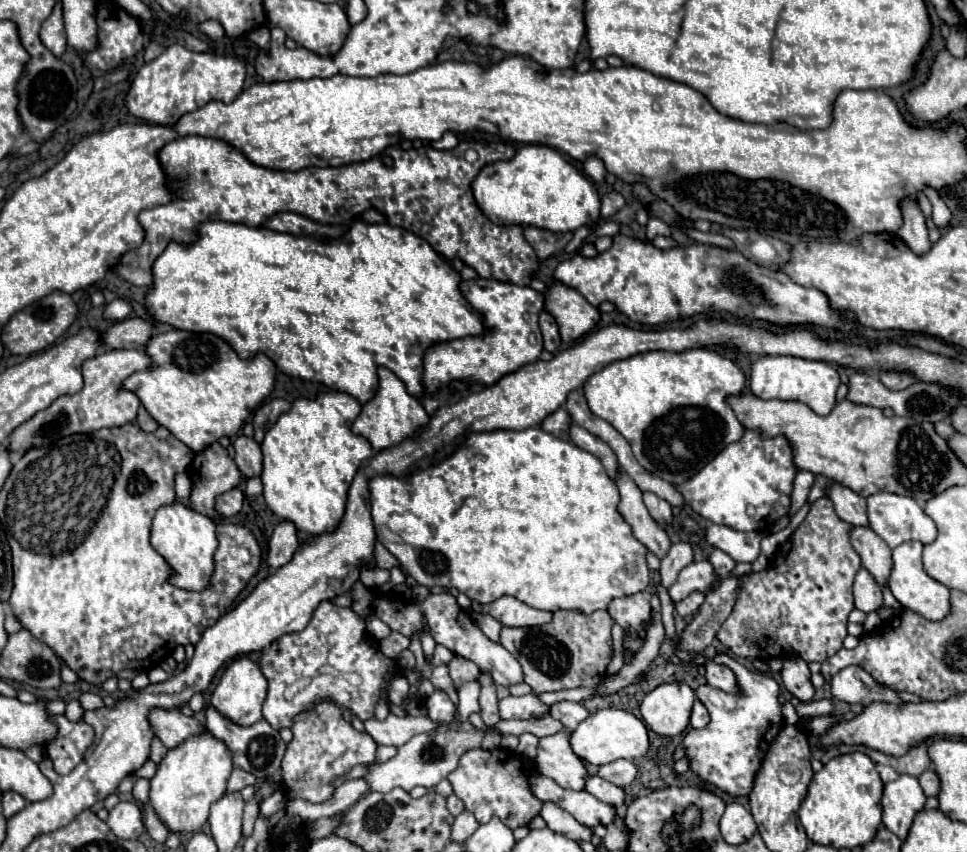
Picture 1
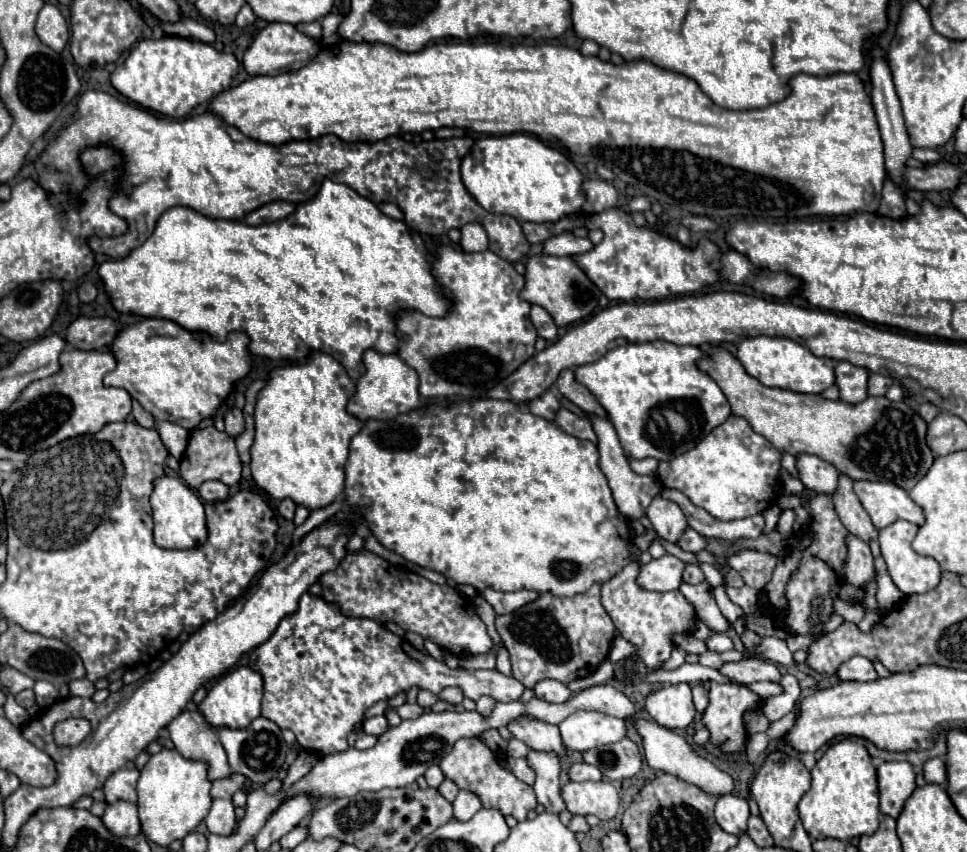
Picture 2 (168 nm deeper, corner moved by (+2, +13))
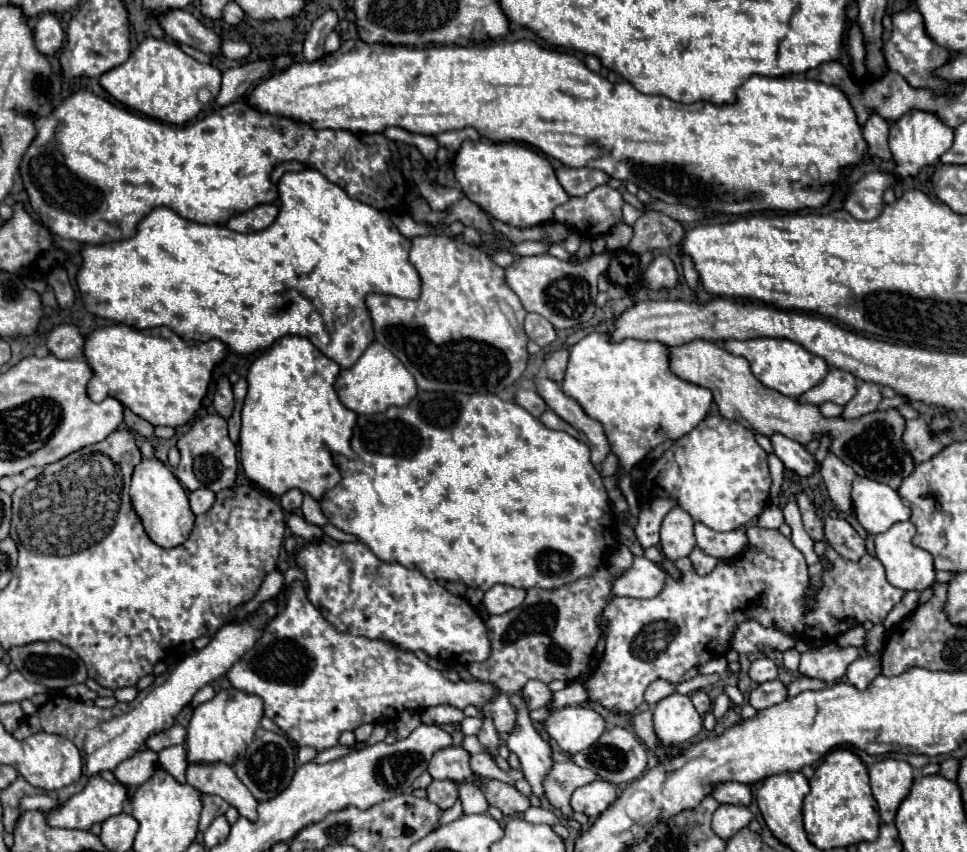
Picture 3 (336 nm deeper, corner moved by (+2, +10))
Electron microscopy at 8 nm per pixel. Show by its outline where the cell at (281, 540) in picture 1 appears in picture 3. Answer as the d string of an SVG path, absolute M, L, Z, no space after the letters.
M292 488L288 490L282 498L280 498L280 506L286 510L286 512L292 512L294 508L300 508L302 504L302 492L298 488Z

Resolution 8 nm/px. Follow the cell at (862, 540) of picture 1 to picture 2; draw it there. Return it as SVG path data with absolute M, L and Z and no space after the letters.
M840 475L840 483L838 483L838 489L832 495L832 499L836 505L836 513L838 513L840 521L844 523L844 527L848 529L848 533L860 537L866 543L870 543L872 539L878 539L878 529L872 525L870 515L864 511L862 503L854 495L850 477Z

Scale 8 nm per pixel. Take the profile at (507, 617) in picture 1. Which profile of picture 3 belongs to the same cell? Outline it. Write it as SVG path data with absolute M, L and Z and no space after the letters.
M496 584L484 594L482 604L490 614L504 614L504 612L510 612L512 608L518 608L524 602L524 596L526 596L526 590L522 588Z

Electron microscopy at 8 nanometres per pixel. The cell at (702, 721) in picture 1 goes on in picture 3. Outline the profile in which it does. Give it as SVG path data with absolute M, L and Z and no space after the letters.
M704 690L694 692L694 694L692 694L692 702L694 702L694 706L696 706L696 710L698 710L700 714L706 714L706 712L710 710L710 698L708 698L708 694L706 694Z

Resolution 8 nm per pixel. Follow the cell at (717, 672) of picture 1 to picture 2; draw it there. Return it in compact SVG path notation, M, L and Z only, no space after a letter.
M746 659L746 661L738 661L738 663L724 663L718 671L724 677L728 677L732 683L738 683L738 685L750 685L756 681L778 681L780 683L780 679L782 679L782 675L774 663L756 661L756 659Z

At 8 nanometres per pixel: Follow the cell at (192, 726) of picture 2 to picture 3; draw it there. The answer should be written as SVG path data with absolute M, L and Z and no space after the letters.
M190 764L186 772L186 780L192 788L202 794L214 794L224 798L230 806L234 806L240 816L250 822L256 822L258 800L250 794L250 790L242 784L236 772L226 764Z

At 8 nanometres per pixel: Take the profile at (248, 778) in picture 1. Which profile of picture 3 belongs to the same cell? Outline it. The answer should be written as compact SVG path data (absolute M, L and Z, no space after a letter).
M202 794L202 816L200 816L200 832L204 832L214 818L222 816L230 806L224 804L224 800L220 800L220 796L208 796Z

